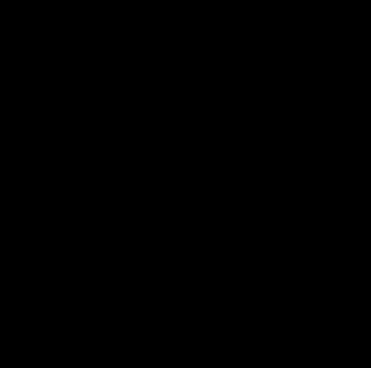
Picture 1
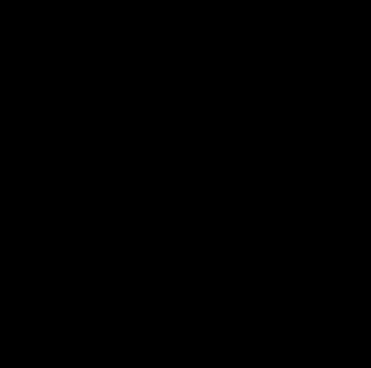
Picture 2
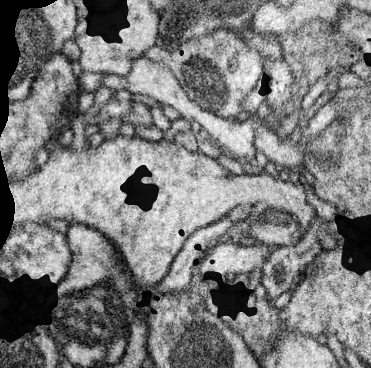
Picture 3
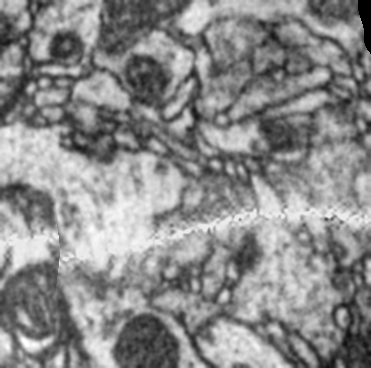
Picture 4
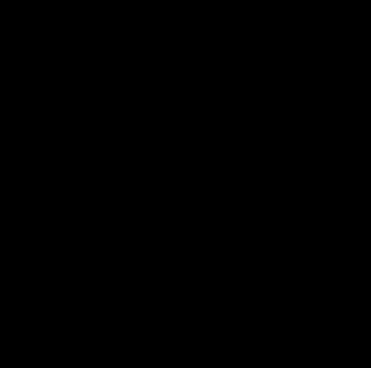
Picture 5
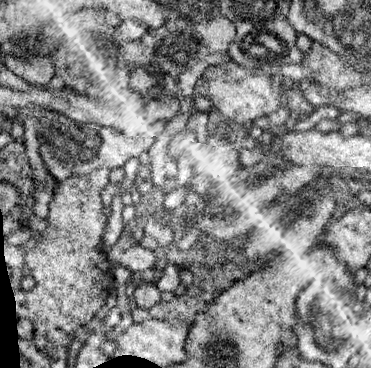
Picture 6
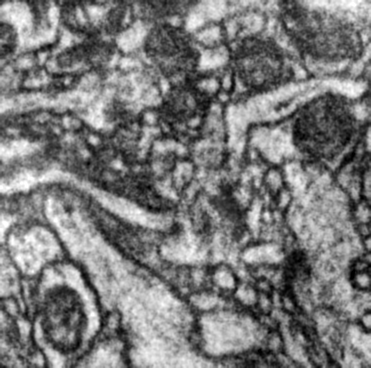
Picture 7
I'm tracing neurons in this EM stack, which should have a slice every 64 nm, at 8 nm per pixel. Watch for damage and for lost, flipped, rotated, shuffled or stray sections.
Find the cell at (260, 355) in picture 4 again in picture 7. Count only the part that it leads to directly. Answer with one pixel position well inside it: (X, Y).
(222, 334)

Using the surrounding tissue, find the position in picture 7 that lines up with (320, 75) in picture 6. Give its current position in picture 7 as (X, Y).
(29, 82)

